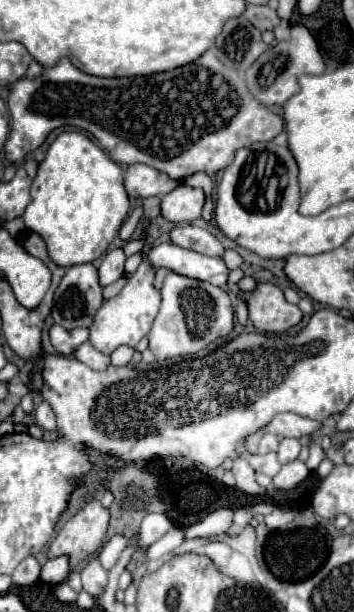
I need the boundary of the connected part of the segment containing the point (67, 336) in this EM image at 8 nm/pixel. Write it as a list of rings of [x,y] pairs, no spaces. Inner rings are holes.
[[[52,324],[52,328],[50,328],[50,342],[58,354],[70,356],[74,352],[74,348],[78,348],[78,344],[82,344],[86,340],[88,340],[86,328],[66,330],[60,324]]]

